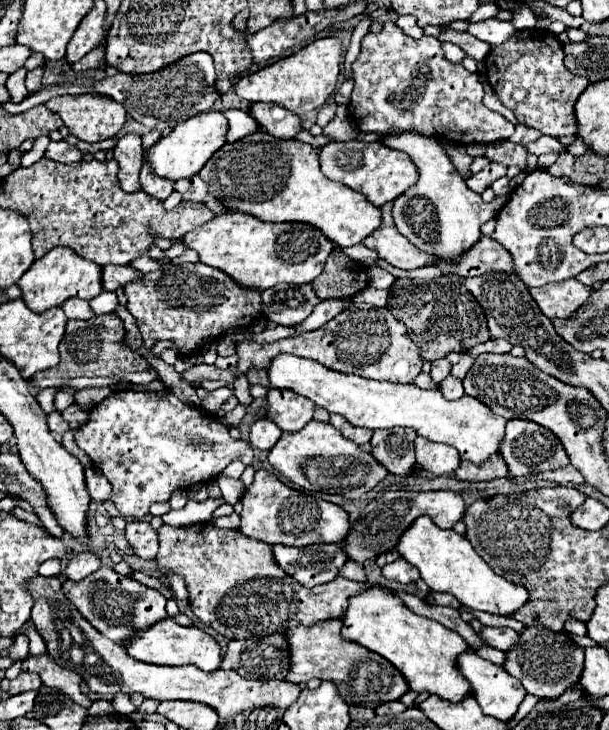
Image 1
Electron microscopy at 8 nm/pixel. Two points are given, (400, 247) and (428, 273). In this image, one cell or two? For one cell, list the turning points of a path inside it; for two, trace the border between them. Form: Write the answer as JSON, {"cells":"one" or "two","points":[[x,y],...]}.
{"cells":"two","points":[[380,259],[384,259],[393,267],[396,267],[397,269],[402,269],[403,271],[413,271],[415,269],[436,264]]}

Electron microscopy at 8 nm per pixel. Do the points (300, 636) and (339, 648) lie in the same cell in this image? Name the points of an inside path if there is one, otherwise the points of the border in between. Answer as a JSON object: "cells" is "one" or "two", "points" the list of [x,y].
{"cells":"one","points":[[320,640]]}

